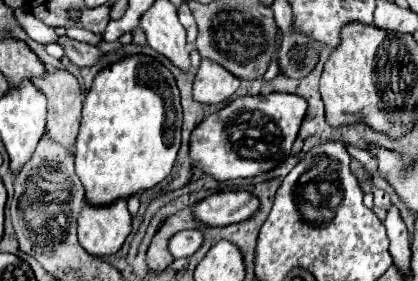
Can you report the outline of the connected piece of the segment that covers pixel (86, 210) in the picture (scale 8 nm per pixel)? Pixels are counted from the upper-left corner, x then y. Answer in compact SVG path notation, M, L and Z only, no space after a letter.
M116 200L110 208L96 208L84 202L78 216L78 240L94 256L114 254L130 234L130 222L126 200Z

